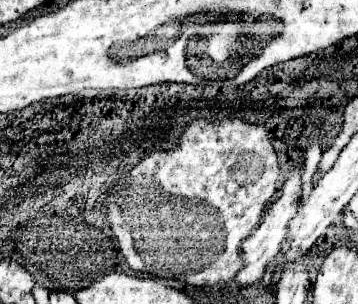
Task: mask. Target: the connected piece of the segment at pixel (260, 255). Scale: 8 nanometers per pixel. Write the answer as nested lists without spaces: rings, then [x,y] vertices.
[[[296,166],[290,174],[290,178],[286,180],[284,188],[282,188],[282,196],[278,198],[278,202],[272,202],[268,208],[266,208],[266,214],[264,214],[264,220],[260,224],[258,230],[254,230],[254,234],[242,244],[242,258],[244,258],[244,268],[240,270],[240,274],[236,274],[236,284],[238,286],[252,286],[256,284],[266,268],[276,260],[276,256],[280,254],[280,248],[282,248],[282,242],[286,238],[286,232],[288,232],[288,222],[296,216],[296,210],[298,210],[298,200],[300,200],[300,192],[302,192],[302,166]]]

